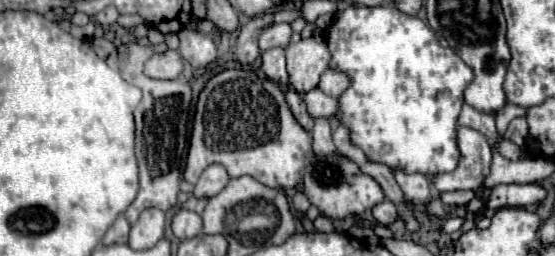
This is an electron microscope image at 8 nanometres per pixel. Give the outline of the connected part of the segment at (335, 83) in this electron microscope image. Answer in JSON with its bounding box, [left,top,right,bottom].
[319,68,351,98]

